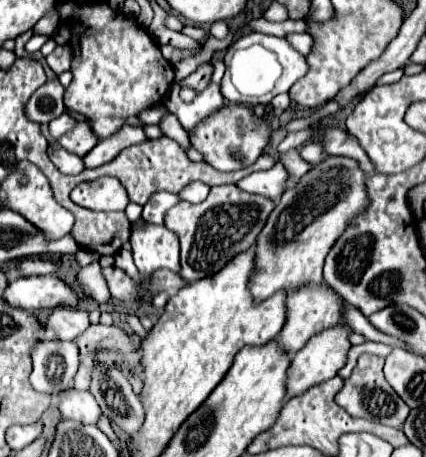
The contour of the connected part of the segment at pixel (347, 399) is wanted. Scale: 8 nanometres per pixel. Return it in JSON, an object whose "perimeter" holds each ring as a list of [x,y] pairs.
{"perimeter":[[[360,356],[358,366],[354,368],[352,376],[344,380],[344,388],[336,394],[336,402],[354,418],[364,418],[372,422],[380,422],[392,428],[402,428],[404,420],[408,418],[410,408],[398,398],[398,394],[392,390],[392,386],[384,378],[384,358],[378,356]]]}

